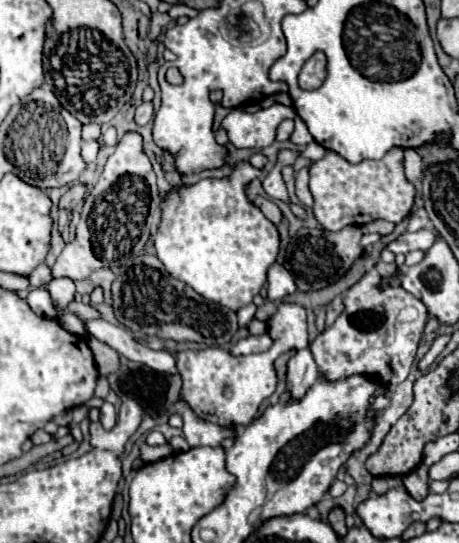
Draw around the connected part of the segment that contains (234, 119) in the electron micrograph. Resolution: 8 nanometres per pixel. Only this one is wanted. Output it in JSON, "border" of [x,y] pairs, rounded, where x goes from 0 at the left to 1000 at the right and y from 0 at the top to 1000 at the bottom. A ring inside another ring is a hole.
{"border":[[[610,188],[575,199],[575,203],[562,203],[553,210],[540,210],[540,206],[527,206],[527,203],[501,203],[497,214],[488,214],[479,236],[492,239],[497,247],[497,258],[501,265],[510,265],[514,273],[580,273],[588,269],[601,254],[601,239],[608,228],[621,219],[641,219],[645,206],[636,195],[619,195]]]}

